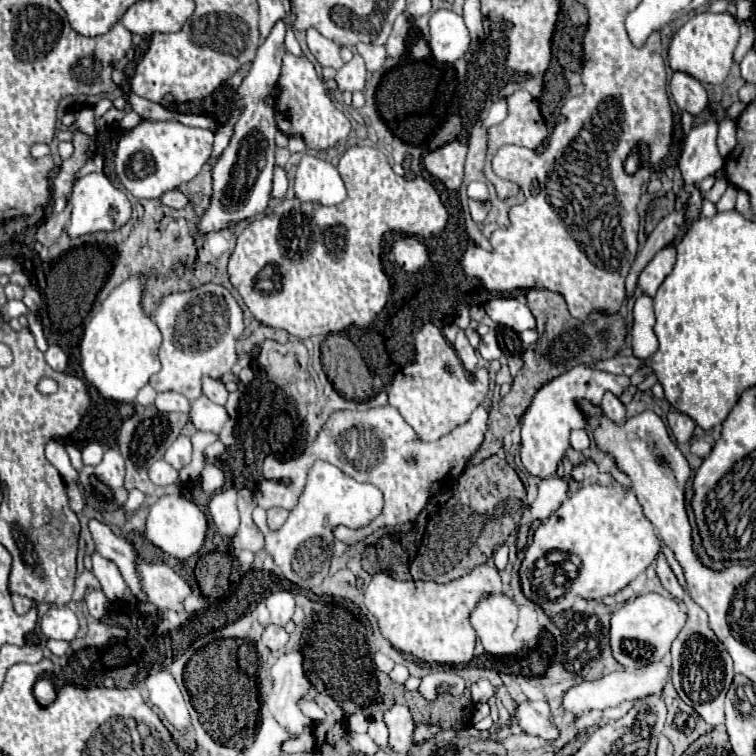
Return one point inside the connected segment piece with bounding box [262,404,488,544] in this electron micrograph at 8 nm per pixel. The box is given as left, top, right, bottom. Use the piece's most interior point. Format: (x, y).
(377, 446)

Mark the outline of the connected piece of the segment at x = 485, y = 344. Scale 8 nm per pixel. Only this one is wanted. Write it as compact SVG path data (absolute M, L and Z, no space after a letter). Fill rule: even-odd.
M494 332L482 336L482 342L480 342L478 352L480 352L480 356L482 356L484 360L494 360L494 358L500 358L500 356L502 356L502 350L498 348L498 342L496 342Z

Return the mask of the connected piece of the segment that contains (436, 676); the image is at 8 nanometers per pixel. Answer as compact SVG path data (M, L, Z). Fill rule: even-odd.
M442 668L436 672L430 672L422 678L418 692L426 698L426 700L434 700L434 690L436 688L446 688L452 696L462 694L464 690L464 680L456 674L454 668Z

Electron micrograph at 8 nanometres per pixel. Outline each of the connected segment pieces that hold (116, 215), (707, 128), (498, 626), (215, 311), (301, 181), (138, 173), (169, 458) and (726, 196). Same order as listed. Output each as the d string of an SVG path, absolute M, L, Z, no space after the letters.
M86 174L74 184L72 192L72 216L66 226L66 232L70 238L78 238L84 234L94 234L94 232L112 232L122 228L132 216L132 206L126 194L122 190L114 188L114 184L104 176L104 174Z
M702 122L698 126L692 126L684 140L684 150L678 160L678 168L684 176L686 190L688 190L688 212L686 218L696 220L702 206L702 192L694 188L694 182L704 180L706 176L712 176L718 172L724 164L724 158L720 156L716 148L716 136L718 136L719 123Z
M502 592L484 596L472 610L470 624L488 654L506 656L522 650L522 642L514 636L518 628L518 604L510 596Z
M202 284L186 292L162 296L152 312L154 324L162 332L162 370L150 378L156 392L178 392L190 402L202 396L202 378L222 378L238 362L236 342L244 332L244 312L234 294L218 284Z
M306 154L298 164L294 192L300 202L318 202L324 206L340 204L346 198L346 188L336 166L312 154Z
M142 120L134 130L124 134L114 152L114 168L122 186L136 198L160 198L164 192L176 190L190 182L212 152L212 130L184 126L180 122Z
M178 436L172 442L172 446L166 450L164 460L170 466L174 466L176 470L182 470L184 466L188 466L190 460L192 460L192 442L190 442L190 436Z
M728 184L728 188L726 188L726 192L722 194L722 198L716 202L716 208L718 208L718 212L728 212L728 210L734 210L734 204L736 204L736 186L732 186L732 184Z

